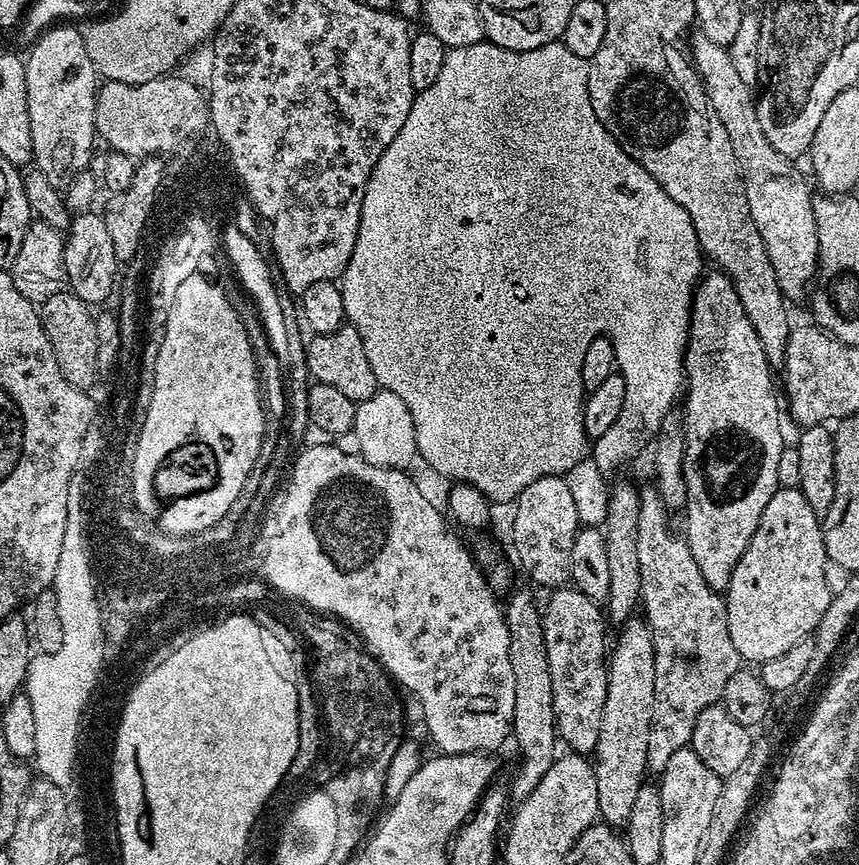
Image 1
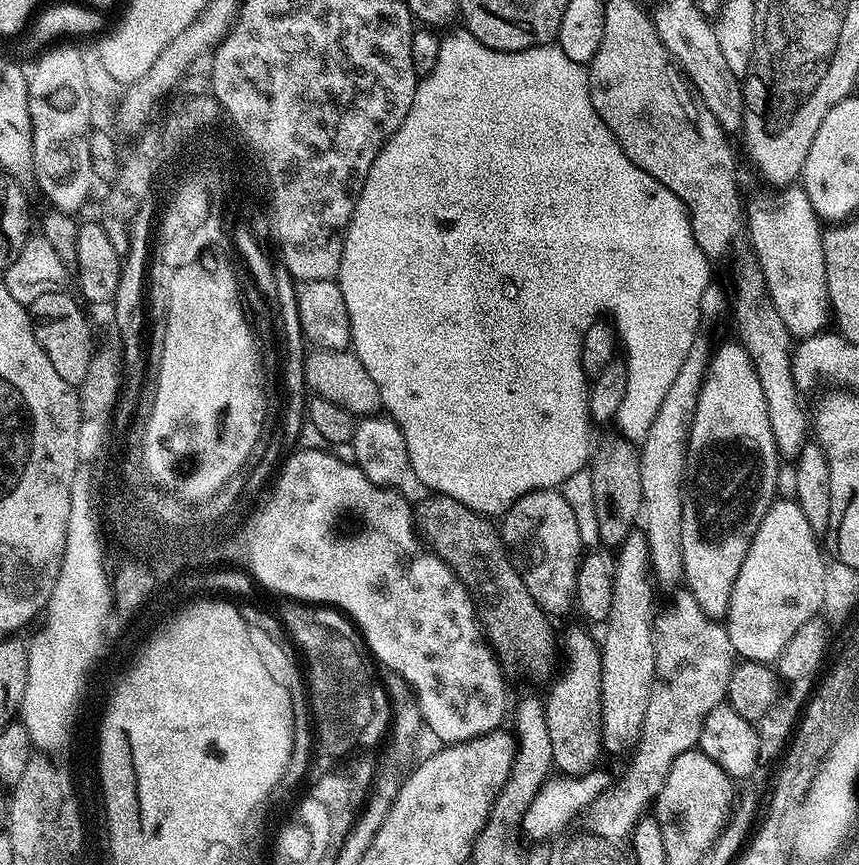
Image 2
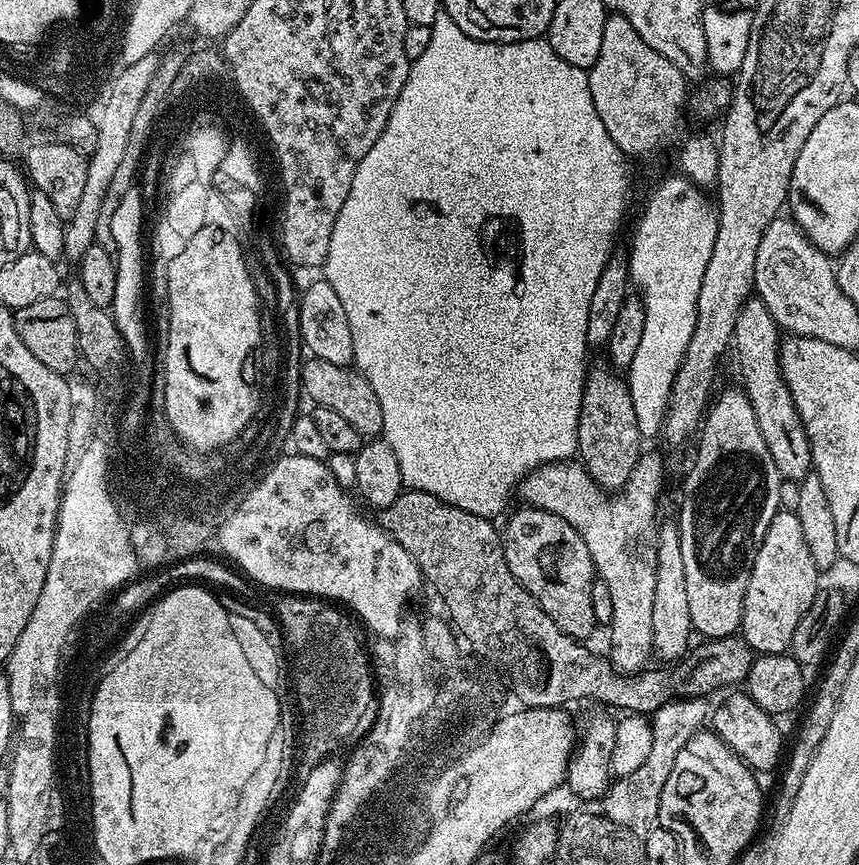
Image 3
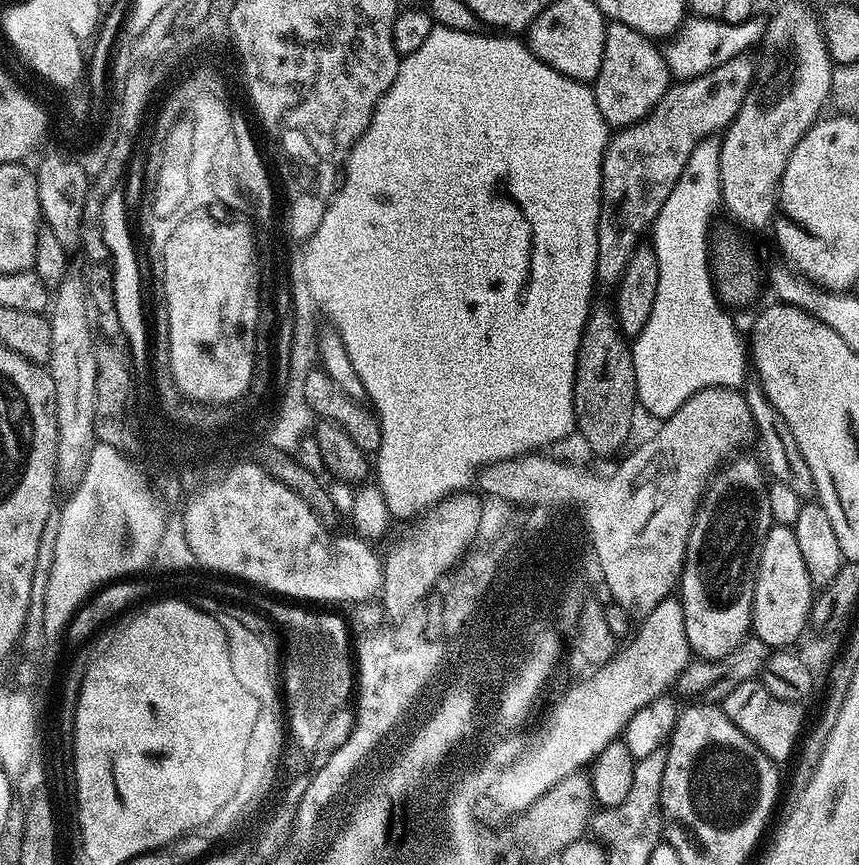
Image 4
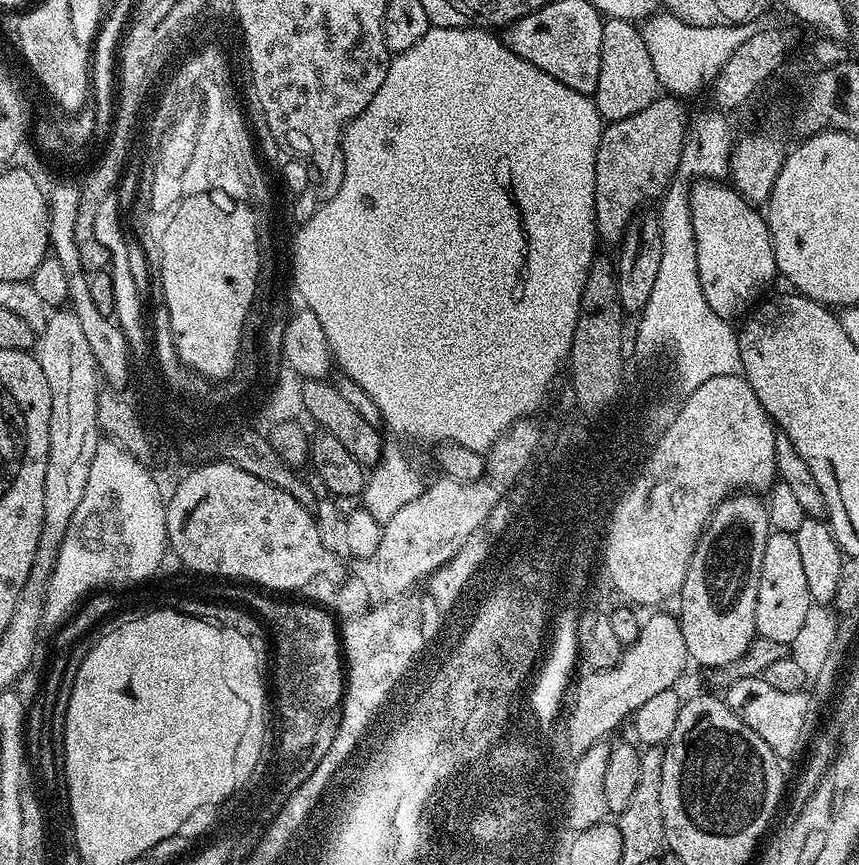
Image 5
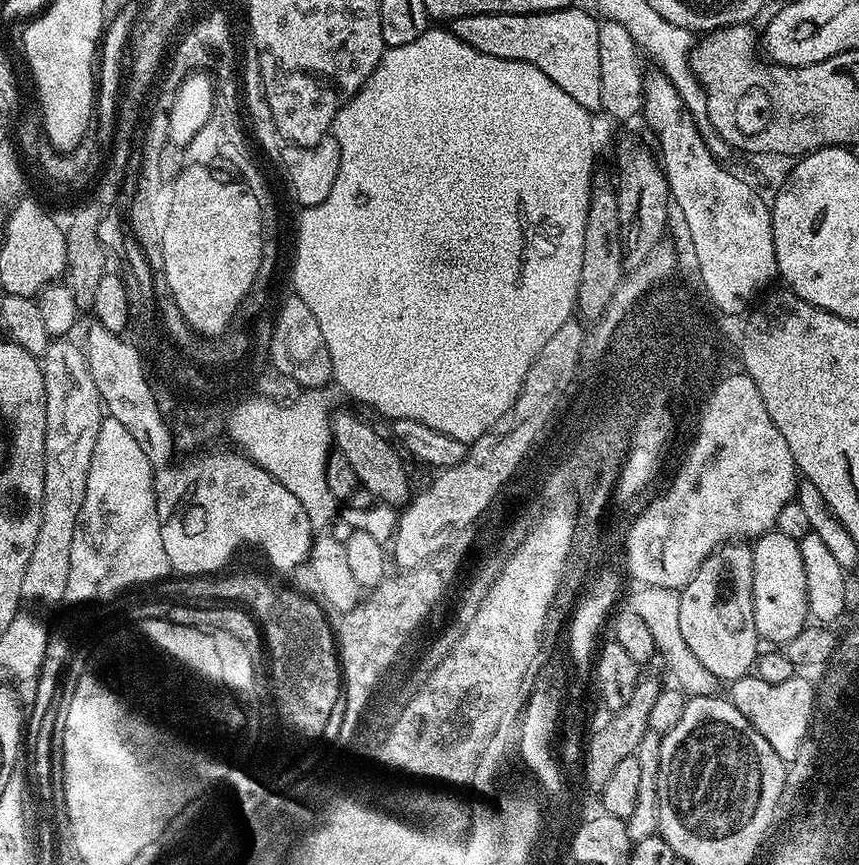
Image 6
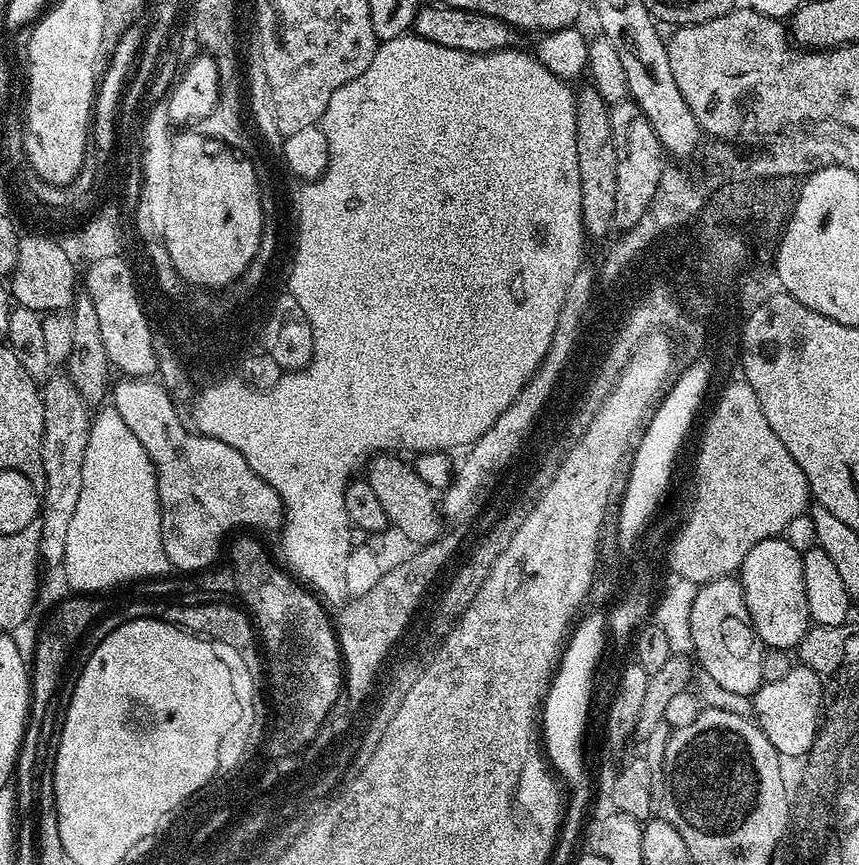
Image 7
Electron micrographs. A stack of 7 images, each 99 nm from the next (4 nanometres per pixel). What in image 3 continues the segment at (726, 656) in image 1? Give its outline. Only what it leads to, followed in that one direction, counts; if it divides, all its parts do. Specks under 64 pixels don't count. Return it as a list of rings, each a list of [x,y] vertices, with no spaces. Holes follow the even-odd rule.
[[[672,698],[658,711],[651,713],[654,743],[646,762],[642,762],[642,767],[634,770],[634,774],[626,774],[611,781],[616,790],[638,790],[638,804],[642,806],[642,816],[646,810],[646,822],[654,824],[657,821],[658,806],[662,802],[662,786],[666,786],[666,778],[670,778],[670,770],[674,770],[674,762],[682,746],[686,746],[686,742],[690,742],[690,738],[694,738],[694,734],[705,727],[710,716],[708,703],[704,698]]]

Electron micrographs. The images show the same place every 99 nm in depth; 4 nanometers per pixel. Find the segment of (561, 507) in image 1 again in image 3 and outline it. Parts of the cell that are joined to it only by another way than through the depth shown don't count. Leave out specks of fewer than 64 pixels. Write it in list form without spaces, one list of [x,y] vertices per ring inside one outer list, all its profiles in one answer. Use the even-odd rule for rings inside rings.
[[[520,506],[502,528],[502,541],[508,546],[508,565],[514,578],[563,632],[581,642],[587,641],[592,628],[597,627],[591,602],[594,569],[590,550],[586,550],[586,542],[582,542],[578,530],[550,510]]]

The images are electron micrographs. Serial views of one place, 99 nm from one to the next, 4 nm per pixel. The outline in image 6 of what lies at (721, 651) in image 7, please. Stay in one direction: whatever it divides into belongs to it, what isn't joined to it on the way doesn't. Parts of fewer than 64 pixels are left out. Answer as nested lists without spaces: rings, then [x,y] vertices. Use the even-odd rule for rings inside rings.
[[[729,542],[721,544],[715,552],[711,552],[702,562],[702,566],[698,566],[698,570],[694,574],[694,578],[690,578],[690,582],[686,587],[679,589],[681,601],[679,603],[679,629],[682,630],[682,637],[686,640],[686,645],[690,646],[690,650],[710,673],[714,674],[721,682],[731,682],[749,675],[753,671],[758,655],[758,649],[761,647],[762,641],[760,635],[756,633],[754,626],[754,558],[752,557],[751,547],[744,542]]]

